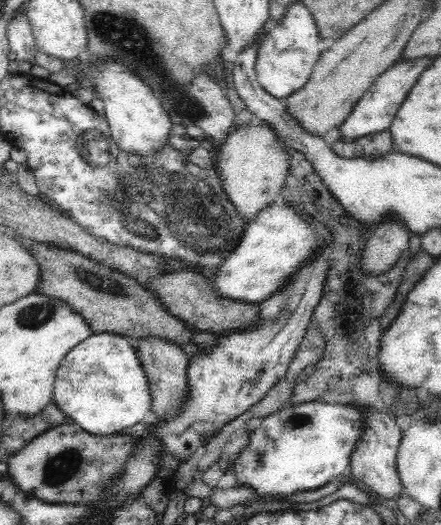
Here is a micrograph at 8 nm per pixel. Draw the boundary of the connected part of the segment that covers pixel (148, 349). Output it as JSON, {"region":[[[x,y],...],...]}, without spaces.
{"region":[[[154,335],[139,339],[132,338],[132,341],[135,343],[136,354],[149,382],[152,399],[151,410],[155,418],[160,419],[160,421],[167,421],[170,417],[175,417],[185,401],[185,394],[187,393],[186,371],[190,356],[180,345],[176,345],[168,339],[154,337]]]}

